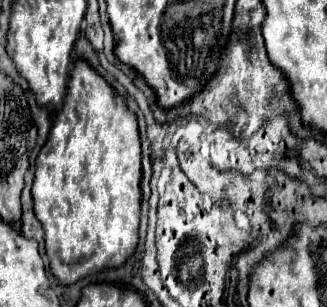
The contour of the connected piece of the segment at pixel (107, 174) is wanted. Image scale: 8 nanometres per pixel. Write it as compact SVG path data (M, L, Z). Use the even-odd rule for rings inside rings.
M76 60L64 106L36 160L32 186L34 212L46 234L46 258L60 284L74 284L102 268L118 268L134 252L142 200L140 178L136 116L86 60Z

